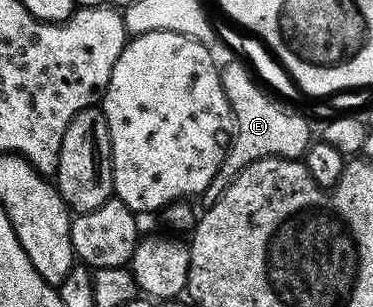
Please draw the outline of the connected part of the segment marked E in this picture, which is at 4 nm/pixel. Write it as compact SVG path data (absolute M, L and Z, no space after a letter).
M229 66L222 77L222 83L226 86L224 96L234 113L234 136L229 150L226 151L226 159L222 161L222 167L216 176L212 176L208 188L200 196L206 206L216 204L216 200L220 200L222 195L224 180L236 177L248 164L265 158L301 159L312 141L310 122L302 112L286 115L285 112L277 110L273 103L266 102L265 98L250 85L242 67Z

